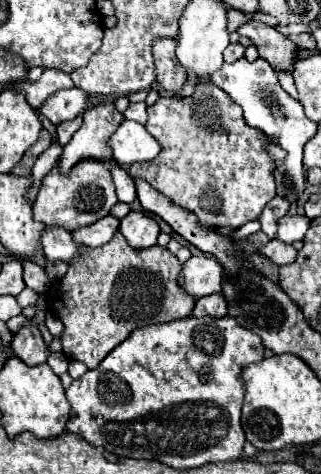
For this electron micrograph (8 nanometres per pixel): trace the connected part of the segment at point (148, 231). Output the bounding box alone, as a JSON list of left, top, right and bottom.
[120,210,160,248]

